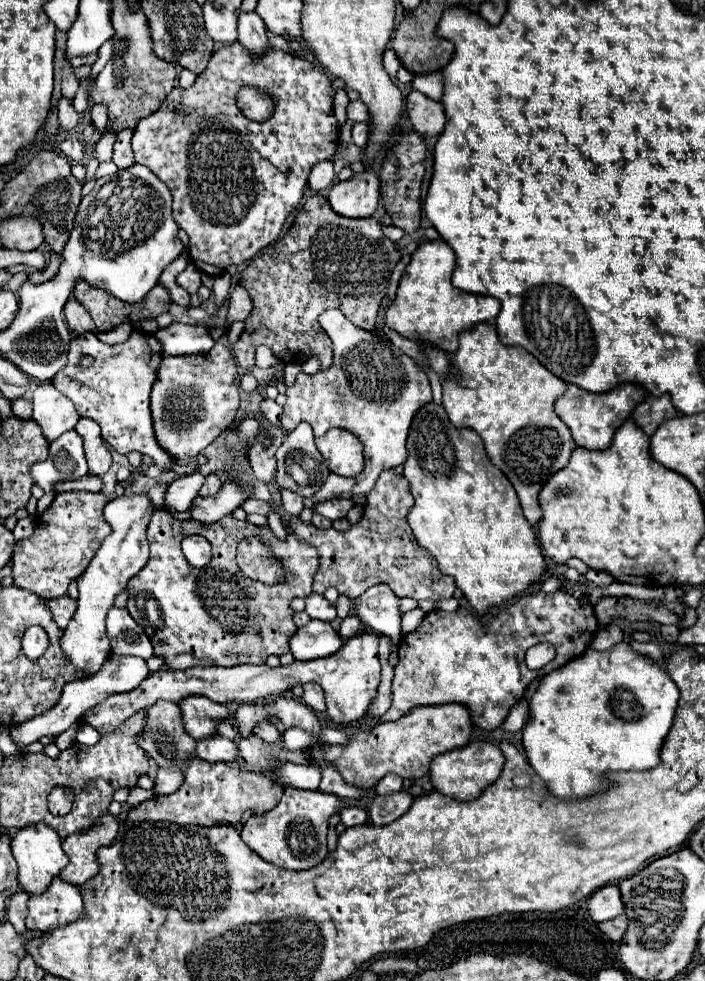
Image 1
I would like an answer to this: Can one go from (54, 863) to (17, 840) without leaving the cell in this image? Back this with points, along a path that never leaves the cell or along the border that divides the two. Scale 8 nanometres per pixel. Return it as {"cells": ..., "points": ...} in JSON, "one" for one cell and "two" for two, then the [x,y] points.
{"cells":"one","points":[[30,837]]}

